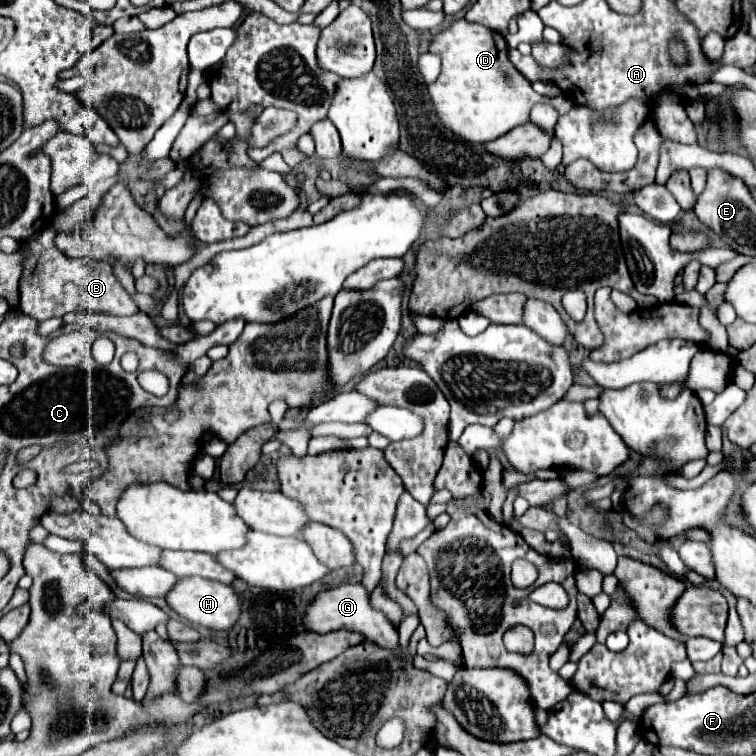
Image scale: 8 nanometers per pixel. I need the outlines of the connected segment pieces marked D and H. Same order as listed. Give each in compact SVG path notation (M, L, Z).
M460 19L436 35L430 51L442 57L440 77L428 85L436 113L450 131L472 143L488 143L502 137L516 125L528 121L534 103L548 101L514 69L508 61L506 41L494 29Z
M202 577L180 579L178 585L166 595L166 601L180 617L188 619L194 625L210 627L214 631L230 631L238 623L240 611L242 611L240 595L230 585L224 585L218 581L208 581Z

